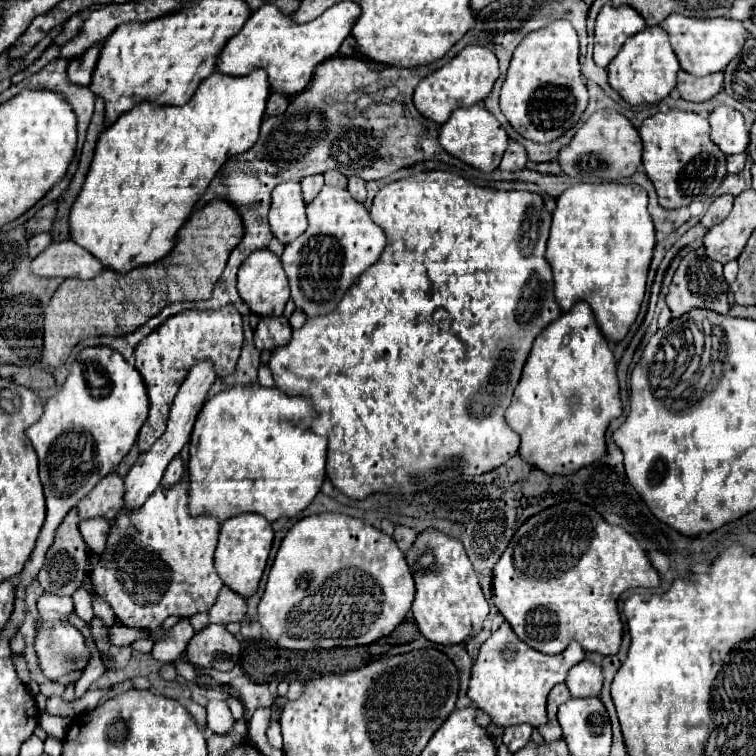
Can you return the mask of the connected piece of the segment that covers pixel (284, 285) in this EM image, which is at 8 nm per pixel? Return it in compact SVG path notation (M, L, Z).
M257 250L251 254L237 274L237 292L241 300L251 308L257 316L281 316L283 308L289 300L289 282L285 276L285 270L281 266L281 260L269 252L269 250Z

